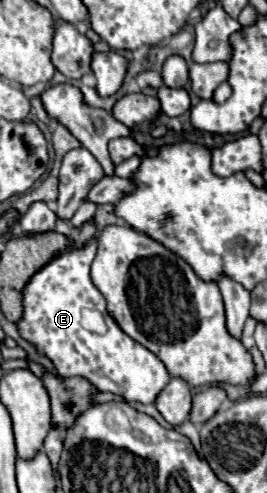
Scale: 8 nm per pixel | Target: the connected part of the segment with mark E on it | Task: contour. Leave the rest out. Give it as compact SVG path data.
M92 239L82 249L70 249L58 255L54 261L42 267L24 289L24 317L18 323L18 331L20 327L24 327L22 337L34 343L38 351L46 353L52 359L58 375L64 377L82 375L86 379L92 379L92 383L96 383L100 391L110 391L122 395L126 401L140 401L144 405L154 403L158 393L170 381L170 373L152 351L148 351L144 345L136 343L122 331L118 331L116 321L106 313L106 301L90 281L90 265L94 261L94 255L96 255L96 239Z

